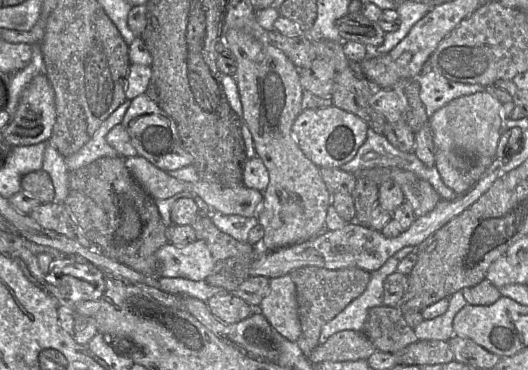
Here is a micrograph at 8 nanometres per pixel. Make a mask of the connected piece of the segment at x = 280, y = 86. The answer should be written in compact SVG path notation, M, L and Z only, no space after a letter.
M231 29L222 34L222 40L235 56L237 68L233 76L243 119L251 132L256 155L269 174L257 213L258 223L264 230L258 249L268 252L311 239L328 230L325 221L332 194L321 177L320 168L304 155L292 133L292 125L301 112L303 97L299 70L267 39Z

